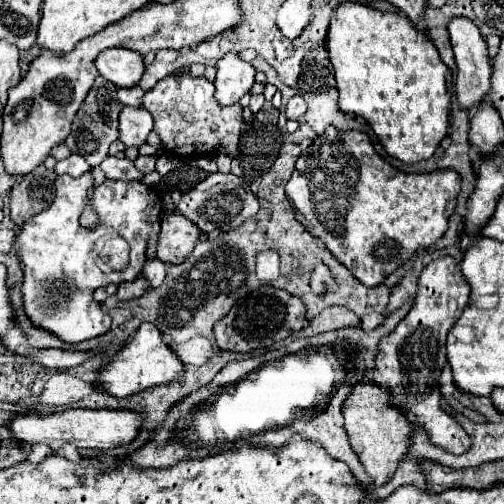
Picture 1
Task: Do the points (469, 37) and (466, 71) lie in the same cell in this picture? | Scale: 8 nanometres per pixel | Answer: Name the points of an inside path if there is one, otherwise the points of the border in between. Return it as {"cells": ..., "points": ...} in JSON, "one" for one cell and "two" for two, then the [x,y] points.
{"cells":"one","points":[[464,66]]}

